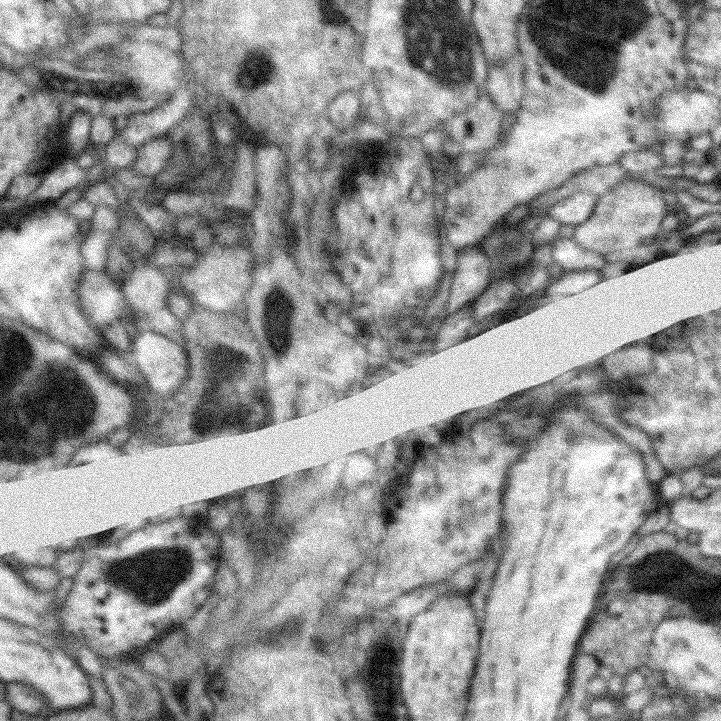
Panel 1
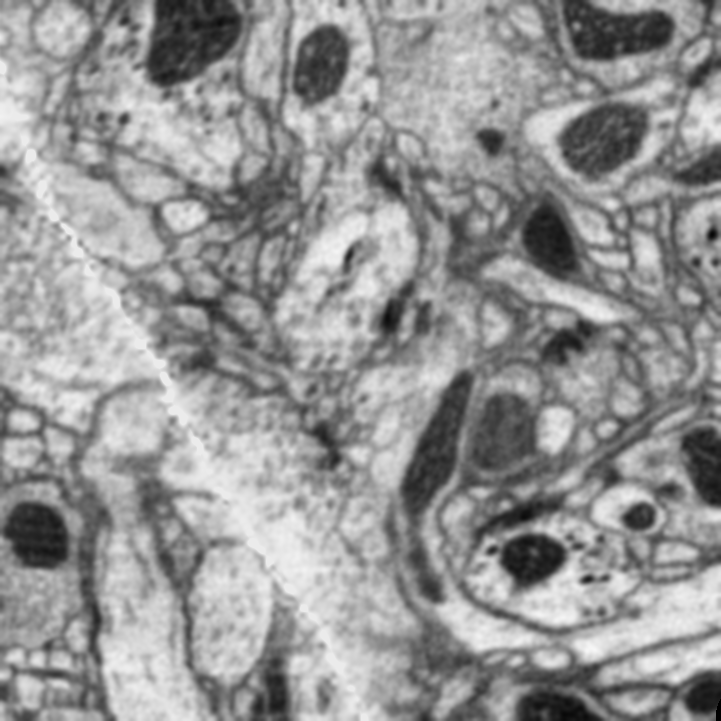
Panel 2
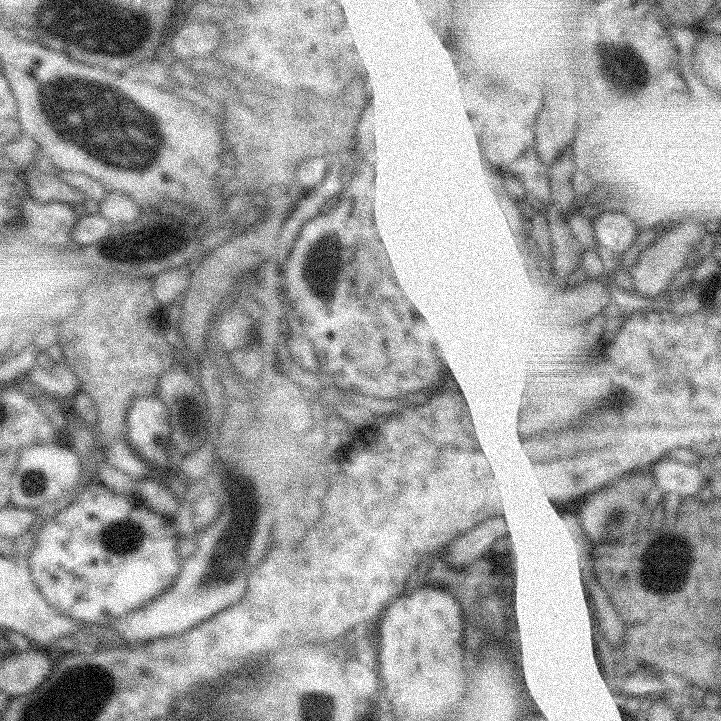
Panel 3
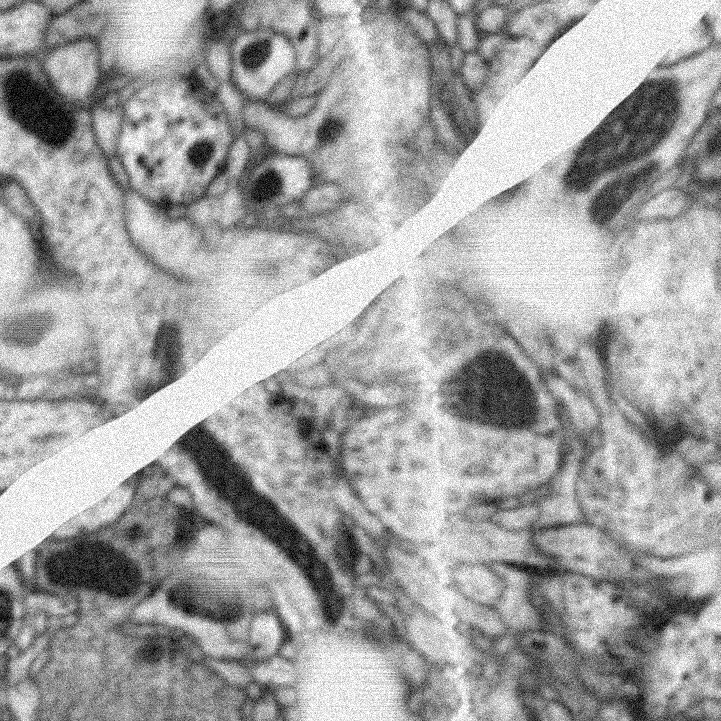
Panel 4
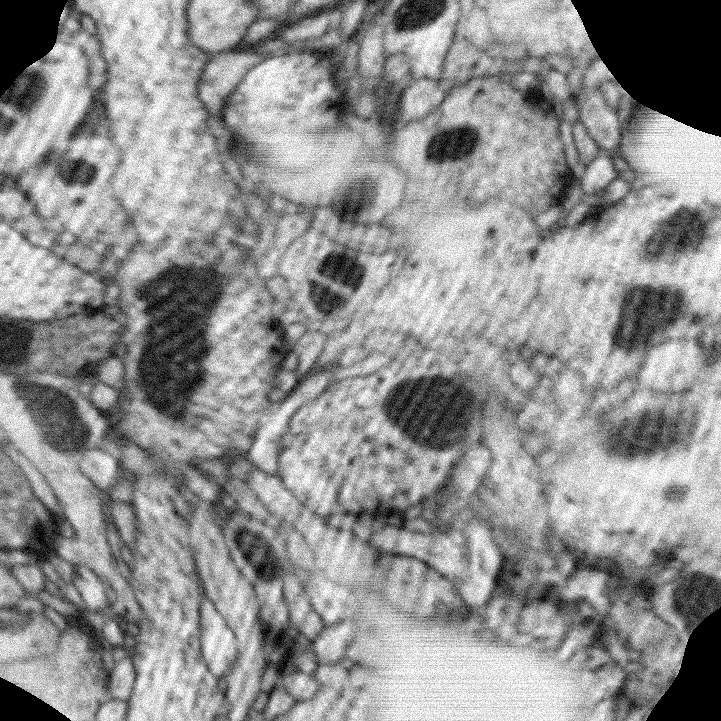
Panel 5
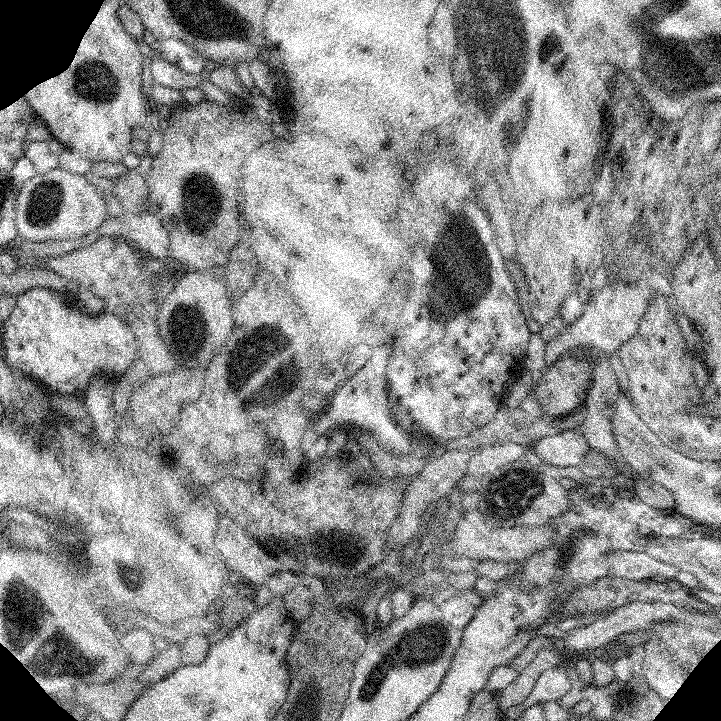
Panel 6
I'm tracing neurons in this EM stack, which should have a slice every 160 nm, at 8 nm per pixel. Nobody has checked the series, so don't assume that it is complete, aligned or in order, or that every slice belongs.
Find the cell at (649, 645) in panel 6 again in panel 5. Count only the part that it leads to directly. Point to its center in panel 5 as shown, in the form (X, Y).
(109, 718)

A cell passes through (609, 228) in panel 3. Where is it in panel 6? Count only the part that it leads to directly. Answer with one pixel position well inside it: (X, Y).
(563, 451)

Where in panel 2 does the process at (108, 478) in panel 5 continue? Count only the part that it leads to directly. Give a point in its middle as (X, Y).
(20, 452)

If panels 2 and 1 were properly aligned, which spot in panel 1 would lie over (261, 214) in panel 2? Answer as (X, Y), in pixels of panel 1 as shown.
(492, 211)

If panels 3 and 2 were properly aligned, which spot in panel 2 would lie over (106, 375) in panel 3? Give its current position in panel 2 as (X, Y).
(594, 403)

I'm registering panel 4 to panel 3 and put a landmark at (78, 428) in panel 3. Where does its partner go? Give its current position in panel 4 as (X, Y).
(295, 97)

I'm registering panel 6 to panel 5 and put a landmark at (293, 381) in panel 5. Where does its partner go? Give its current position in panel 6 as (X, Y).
(353, 421)

